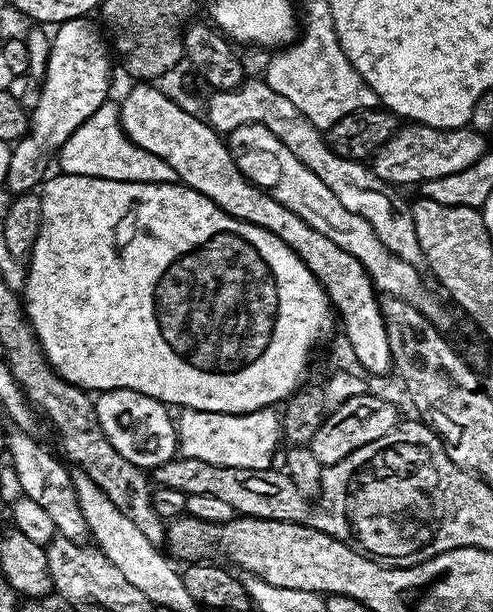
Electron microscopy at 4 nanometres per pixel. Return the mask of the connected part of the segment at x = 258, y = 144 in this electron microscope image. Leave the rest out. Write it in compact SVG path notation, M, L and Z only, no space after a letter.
M238 125L233 131L227 132L226 142L238 169L255 187L274 197L274 201L286 205L286 209L298 213L298 217L302 217L306 225L318 229L322 237L330 237L334 245L339 245L341 249L346 249L346 253L358 257L358 261L362 261L366 273L372 278L377 292L414 305L435 327L447 328L452 317L426 289L420 275L421 270L402 261L402 257L394 257L394 253L390 253L390 249L386 249L382 241L378 241L378 233L374 233L372 226L362 221L358 213L350 213L346 205L342 205L342 201L338 201L338 197L334 197L334 193L330 193L330 189L322 185L322 180L314 177L314 173L310 173L310 169L306 169L306 165L302 165L302 161L298 161L298 157L294 157L294 153L290 153L286 145L282 145L282 141L278 141L278 137L274 137L274 133L266 129L266 125Z

